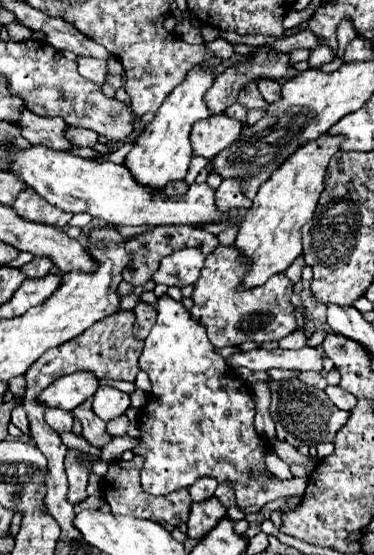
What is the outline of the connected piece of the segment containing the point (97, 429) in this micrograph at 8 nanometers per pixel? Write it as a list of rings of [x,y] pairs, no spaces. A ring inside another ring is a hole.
[[[87,399],[87,401],[83,401],[79,407],[75,407],[73,413],[79,417],[79,421],[81,421],[81,425],[83,425],[83,433],[81,433],[81,435],[89,441],[91,447],[103,449],[103,445],[107,445],[107,443],[113,439],[113,437],[107,433],[107,429],[105,429],[107,423],[93,413],[93,409],[91,409],[91,399]]]

